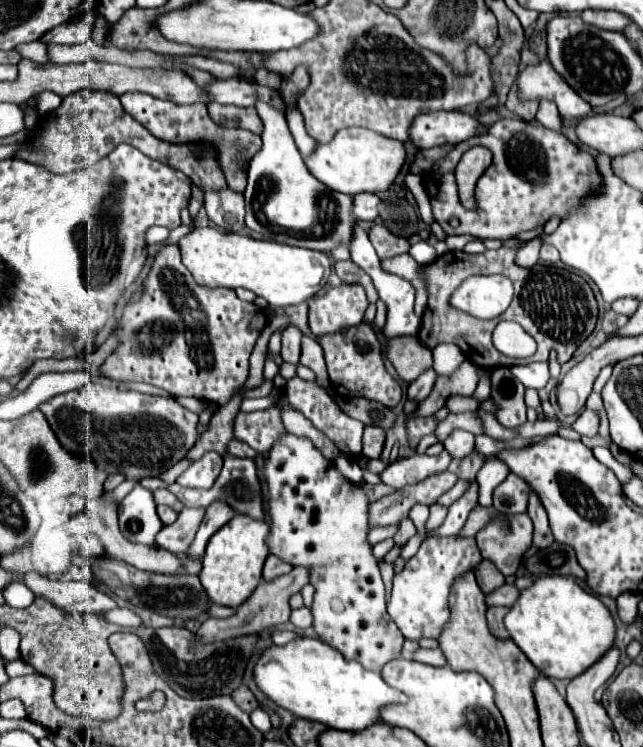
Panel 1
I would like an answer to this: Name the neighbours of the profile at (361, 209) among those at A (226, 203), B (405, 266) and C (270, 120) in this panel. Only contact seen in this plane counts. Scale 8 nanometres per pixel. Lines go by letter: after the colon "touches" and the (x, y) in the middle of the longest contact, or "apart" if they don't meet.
A: apart
B: apart
C: touches (352, 210)

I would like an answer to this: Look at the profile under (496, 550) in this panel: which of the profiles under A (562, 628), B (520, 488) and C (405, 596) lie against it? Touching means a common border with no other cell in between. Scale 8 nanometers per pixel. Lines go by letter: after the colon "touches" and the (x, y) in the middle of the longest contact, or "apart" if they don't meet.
A: apart
B: touches (513, 514)
C: touches (478, 548)

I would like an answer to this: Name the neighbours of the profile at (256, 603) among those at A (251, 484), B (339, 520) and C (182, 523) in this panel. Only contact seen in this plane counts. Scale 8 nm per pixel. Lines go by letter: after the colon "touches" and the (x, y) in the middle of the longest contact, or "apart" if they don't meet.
A: apart
B: touches (307, 567)
C: apart

